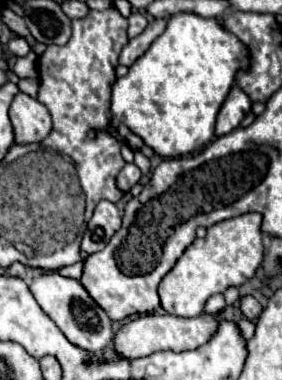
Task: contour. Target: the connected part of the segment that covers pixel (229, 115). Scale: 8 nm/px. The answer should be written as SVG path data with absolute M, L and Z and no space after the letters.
M235 84L231 88L231 94L227 94L227 102L223 102L219 114L217 114L217 126L215 126L215 134L223 136L229 134L233 128L239 126L239 122L243 120L245 112L251 110L251 100L247 98L247 94Z

